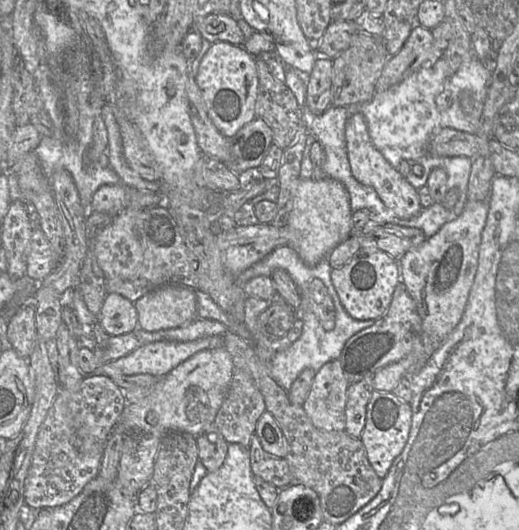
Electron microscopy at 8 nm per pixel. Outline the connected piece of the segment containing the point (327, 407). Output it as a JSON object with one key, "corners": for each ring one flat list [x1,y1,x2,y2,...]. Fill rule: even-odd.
{"corners":[[340,359,327,362,314,374,302,407,316,428,345,431,348,385]]}

